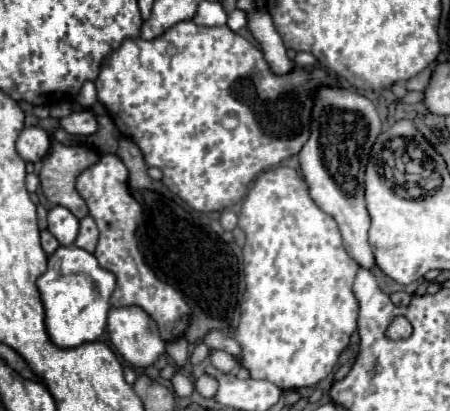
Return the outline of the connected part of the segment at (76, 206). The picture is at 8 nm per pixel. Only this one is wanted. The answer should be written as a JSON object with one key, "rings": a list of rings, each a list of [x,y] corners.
{"rings":[[[53,141],[51,153],[45,157],[39,173],[47,201],[69,209],[77,219],[83,219],[87,215],[87,205],[75,191],[75,177],[97,159],[99,155],[89,147],[65,147]]]}

